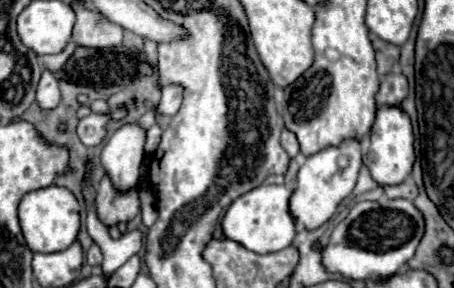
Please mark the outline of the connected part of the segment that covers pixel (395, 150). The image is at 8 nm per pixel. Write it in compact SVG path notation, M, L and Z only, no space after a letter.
M380 107L376 121L370 131L370 149L368 149L368 169L378 185L396 185L402 183L414 165L414 133L410 117L400 107Z

